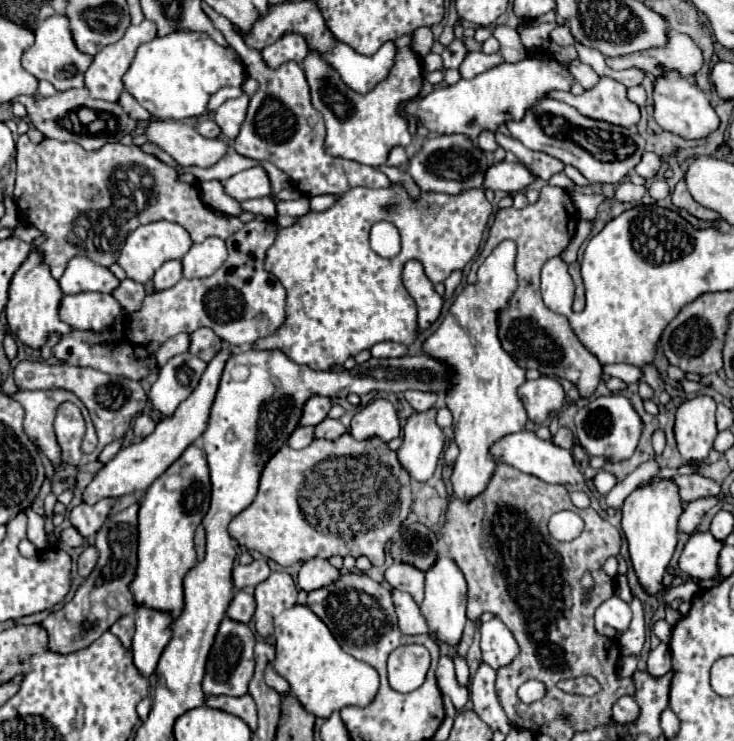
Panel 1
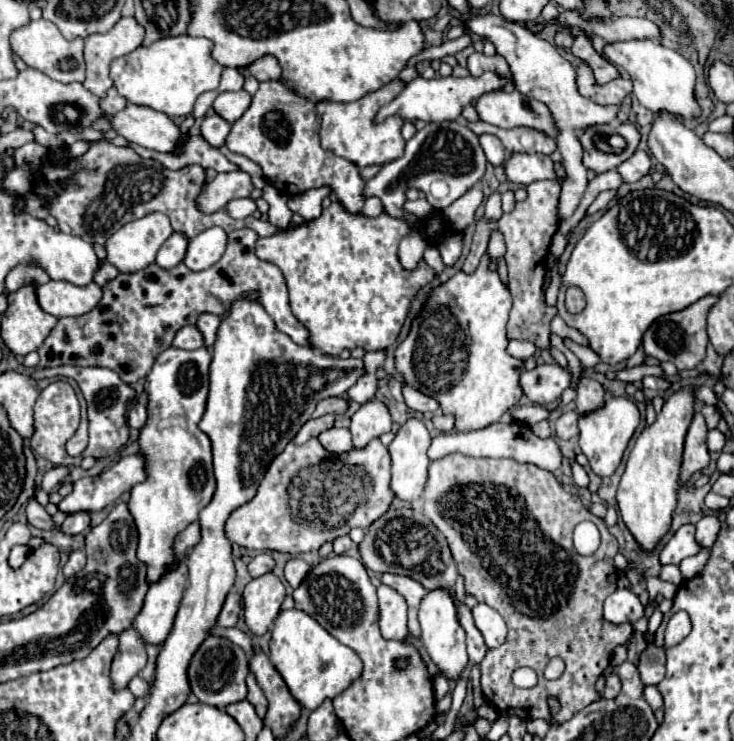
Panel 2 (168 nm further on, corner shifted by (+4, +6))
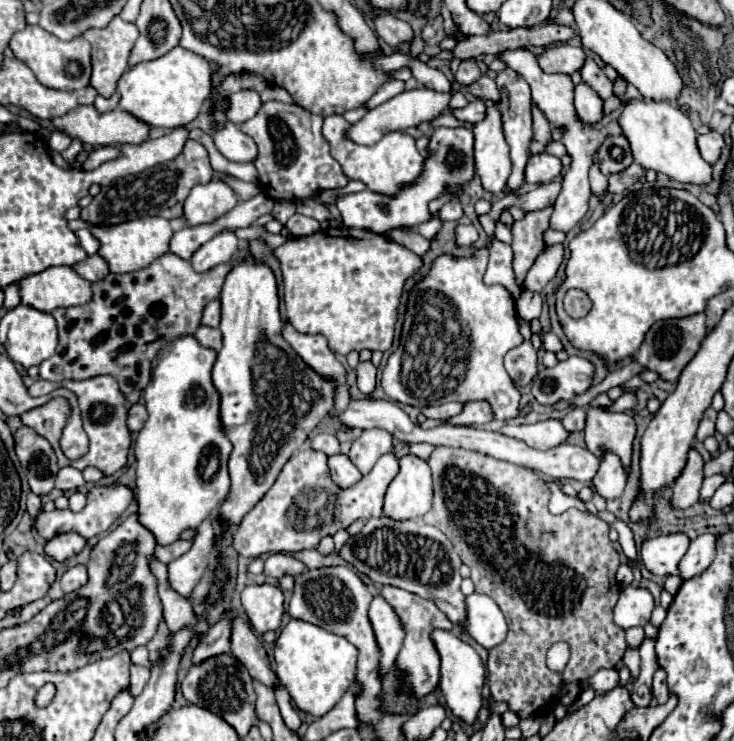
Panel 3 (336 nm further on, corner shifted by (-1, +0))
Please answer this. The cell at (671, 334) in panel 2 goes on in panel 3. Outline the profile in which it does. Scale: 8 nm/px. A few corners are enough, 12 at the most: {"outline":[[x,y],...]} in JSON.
{"outline":[[706,316],[656,322],[636,362],[676,382],[706,338]]}

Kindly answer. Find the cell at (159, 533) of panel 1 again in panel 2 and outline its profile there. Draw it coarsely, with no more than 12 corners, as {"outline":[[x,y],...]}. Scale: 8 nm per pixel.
{"outline":[[169,346],[145,378],[147,478],[131,488],[149,582],[215,494],[199,430],[207,348]]}

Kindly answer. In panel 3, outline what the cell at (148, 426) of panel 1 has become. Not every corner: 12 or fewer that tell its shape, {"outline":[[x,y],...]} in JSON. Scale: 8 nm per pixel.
{"outline":[[142,404],[128,410],[128,428],[140,432],[148,420],[148,412]]}

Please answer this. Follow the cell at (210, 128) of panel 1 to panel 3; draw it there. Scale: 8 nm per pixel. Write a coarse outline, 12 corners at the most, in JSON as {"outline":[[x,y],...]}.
{"outline":[[232,122],[220,124],[214,144],[234,162],[256,158],[254,140]]}

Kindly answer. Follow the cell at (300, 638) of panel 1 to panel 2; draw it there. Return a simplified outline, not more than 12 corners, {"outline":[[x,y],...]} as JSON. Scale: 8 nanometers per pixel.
{"outline":[[301,610],[279,612],[271,662],[307,710],[363,672]]}

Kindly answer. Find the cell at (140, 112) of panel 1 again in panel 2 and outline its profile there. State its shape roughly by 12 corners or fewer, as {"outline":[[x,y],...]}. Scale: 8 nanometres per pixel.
{"outline":[[115,88],[101,100],[101,108],[109,114],[123,110],[127,100]]}

